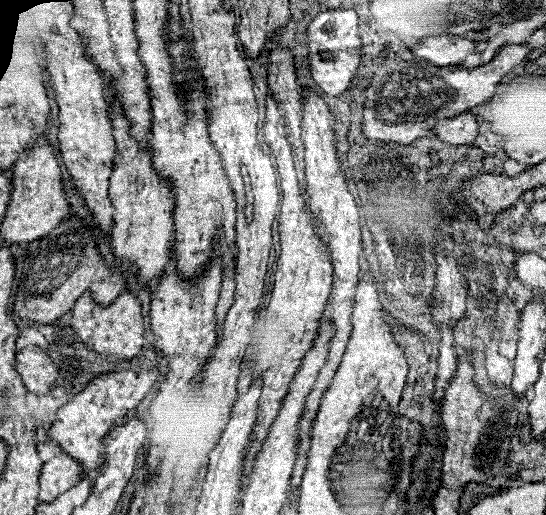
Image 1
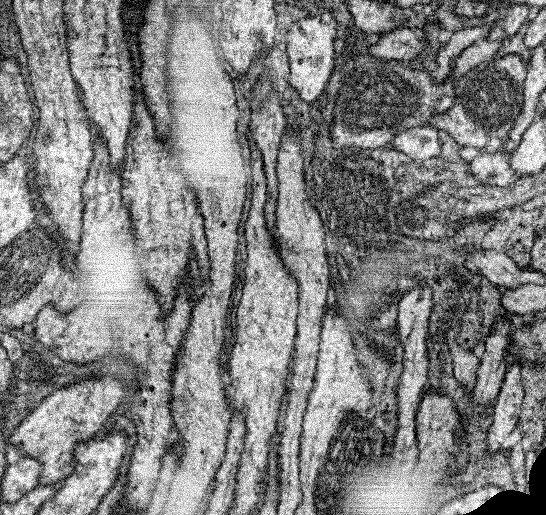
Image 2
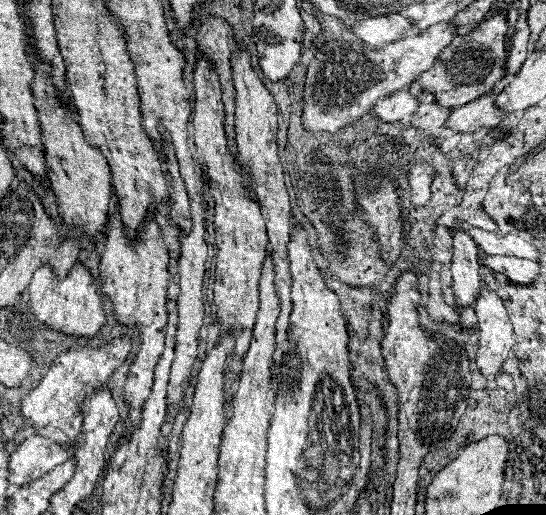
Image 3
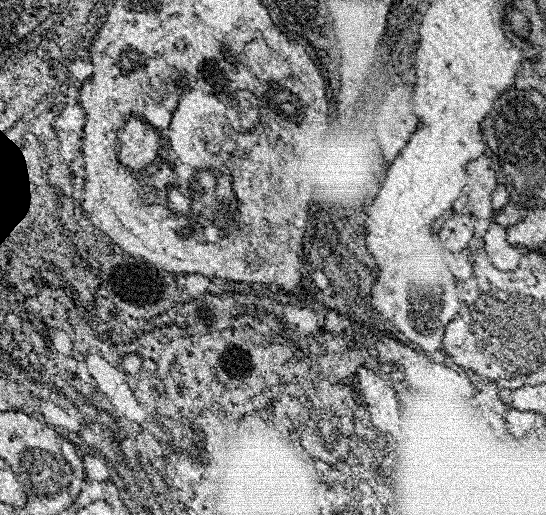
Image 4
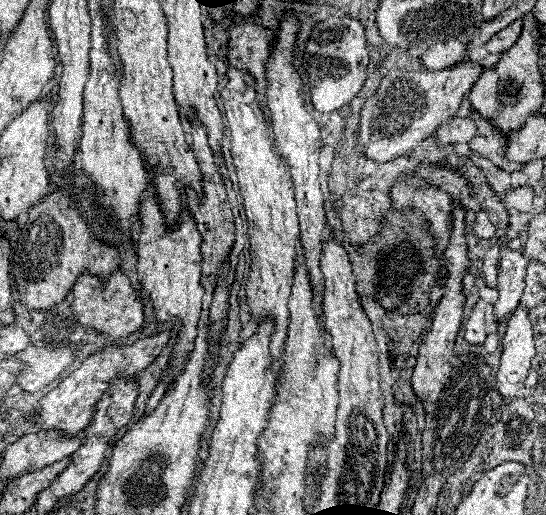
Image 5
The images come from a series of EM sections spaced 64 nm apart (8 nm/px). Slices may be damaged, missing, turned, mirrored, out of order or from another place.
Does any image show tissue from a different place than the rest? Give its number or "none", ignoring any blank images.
4

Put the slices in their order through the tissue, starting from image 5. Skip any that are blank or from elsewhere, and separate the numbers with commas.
5, 3, 1, 2

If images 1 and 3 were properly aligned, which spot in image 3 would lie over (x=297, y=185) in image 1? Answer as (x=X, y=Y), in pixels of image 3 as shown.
(x=229, y=187)

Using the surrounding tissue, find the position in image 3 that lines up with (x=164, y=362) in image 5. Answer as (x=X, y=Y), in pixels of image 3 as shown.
(x=139, y=355)

